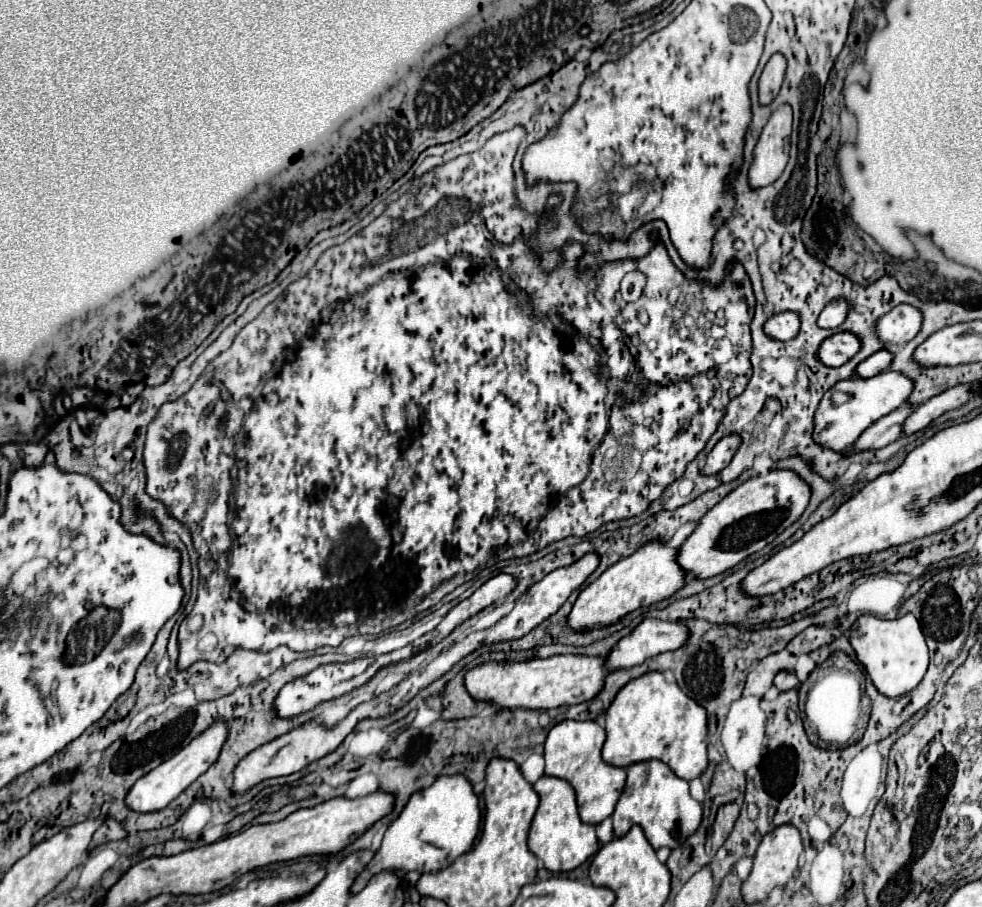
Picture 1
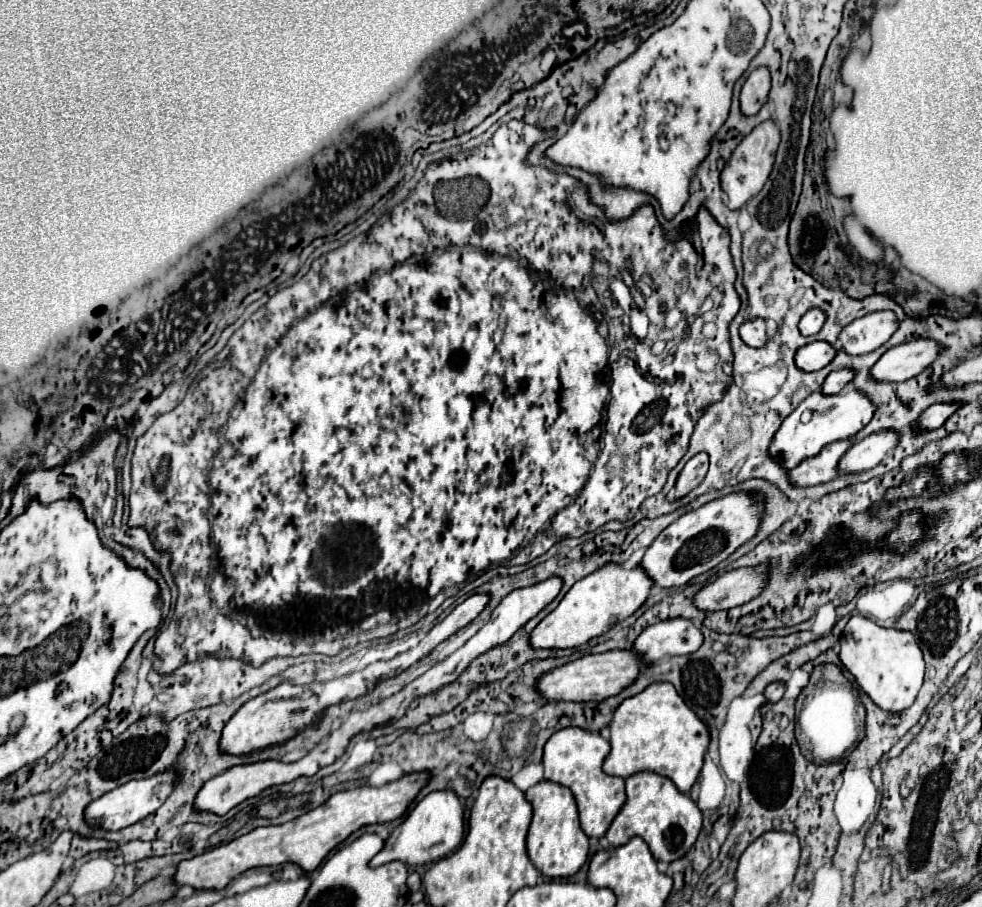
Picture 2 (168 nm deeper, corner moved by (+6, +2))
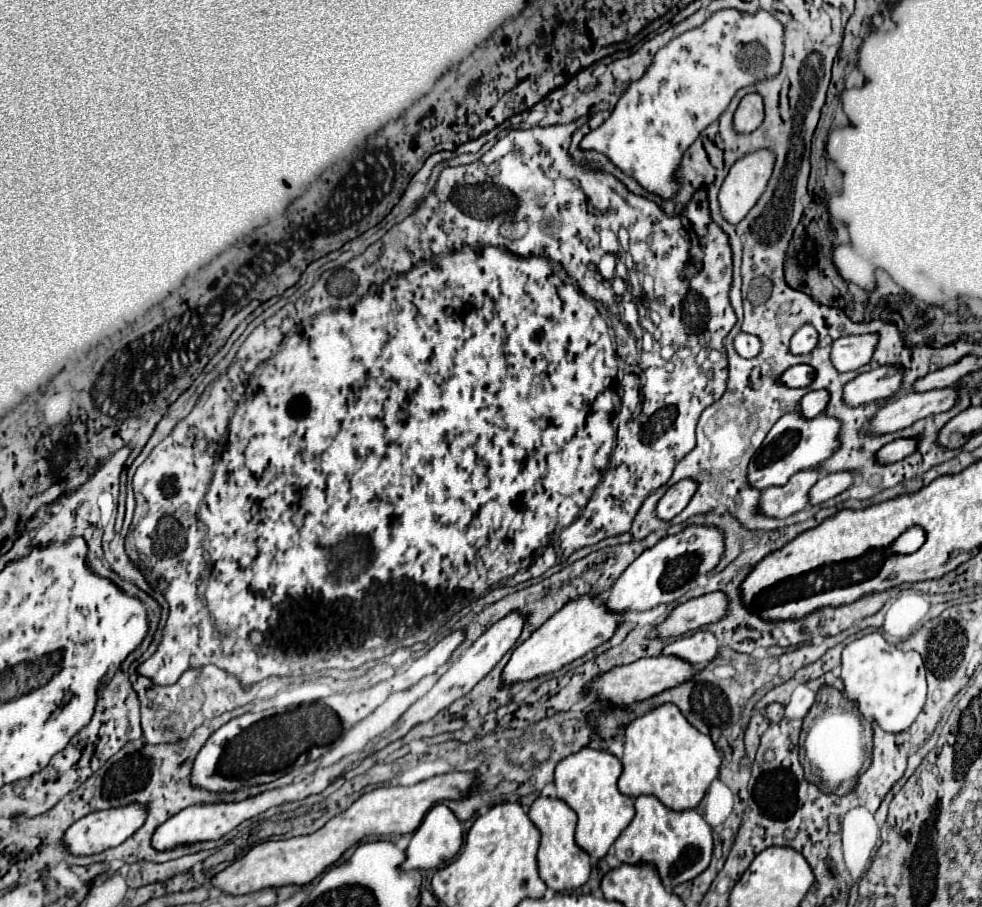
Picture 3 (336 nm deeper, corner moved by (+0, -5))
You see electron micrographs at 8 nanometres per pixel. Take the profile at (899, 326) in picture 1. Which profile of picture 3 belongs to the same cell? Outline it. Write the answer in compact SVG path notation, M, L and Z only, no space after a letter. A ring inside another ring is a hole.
M879 333L847 335L833 341L831 361L839 371L851 371L867 365L879 343Z

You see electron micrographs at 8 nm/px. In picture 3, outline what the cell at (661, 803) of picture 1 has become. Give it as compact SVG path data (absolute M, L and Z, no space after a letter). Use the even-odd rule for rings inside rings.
M639 795L635 799L635 817L629 827L613 843L615 855L621 863L651 863L657 867L661 881L667 891L675 885L695 879L703 869L707 869L713 853L711 827L695 809L673 811L665 807L655 795Z

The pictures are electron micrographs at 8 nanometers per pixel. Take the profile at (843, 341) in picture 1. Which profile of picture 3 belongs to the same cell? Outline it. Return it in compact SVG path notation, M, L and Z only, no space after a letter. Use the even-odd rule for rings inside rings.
M799 363L799 365L793 365L789 367L785 373L783 373L783 383L785 385L791 385L791 387L807 387L811 385L813 381L813 367L807 365L807 363Z

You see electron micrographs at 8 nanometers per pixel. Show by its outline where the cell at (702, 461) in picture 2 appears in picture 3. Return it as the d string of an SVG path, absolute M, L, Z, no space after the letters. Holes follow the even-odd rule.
M683 479L675 483L673 487L669 487L657 505L657 517L671 521L675 515L679 515L689 505L695 491L697 491L697 481L693 479Z

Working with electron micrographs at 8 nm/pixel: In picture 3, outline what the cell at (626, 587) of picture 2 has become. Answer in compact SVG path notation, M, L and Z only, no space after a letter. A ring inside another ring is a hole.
M583 595L575 601L569 601L559 613L555 613L551 619L547 619L525 643L521 643L507 667L503 669L503 683L515 683L515 681L527 681L539 675L547 675L553 671L559 671L561 667L573 663L575 659L583 657L585 653L593 651L595 647L603 645L613 637L621 623L623 613L615 613L607 607L605 601L597 599L595 595Z

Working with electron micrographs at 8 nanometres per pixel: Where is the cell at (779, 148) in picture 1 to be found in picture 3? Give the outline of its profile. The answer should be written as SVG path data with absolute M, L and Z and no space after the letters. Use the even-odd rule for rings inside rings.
M771 149L753 151L735 161L719 191L721 213L729 223L739 223L763 195L773 173L775 153Z

